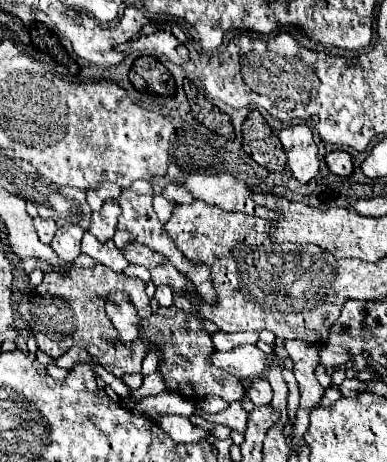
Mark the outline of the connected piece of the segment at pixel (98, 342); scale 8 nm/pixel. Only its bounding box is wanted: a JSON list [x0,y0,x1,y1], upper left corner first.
[21,263,152,377]

